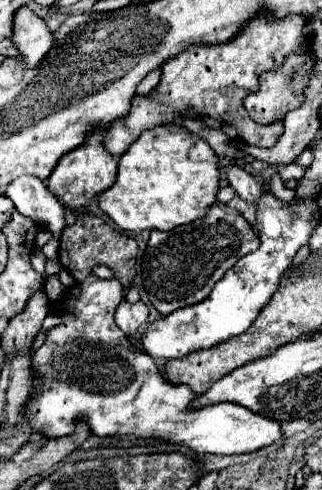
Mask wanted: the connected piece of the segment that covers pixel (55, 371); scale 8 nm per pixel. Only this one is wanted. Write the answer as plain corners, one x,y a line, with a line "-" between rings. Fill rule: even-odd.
91,275
91,277
81,285
81,295
79,295
79,297
65,297
65,299
59,299
57,303
53,303
53,313
57,313
63,321
61,321
61,325
49,329
45,343
33,353
33,373
35,373
35,375
43,375
41,387
39,387
37,393
33,393
33,397
29,399
29,407
25,407
25,409
27,409
27,415
29,415
29,423
31,423
33,429
37,429
39,433
43,433
43,435
47,435
47,437
63,437
63,435
73,433
73,427
75,427
77,421
83,421
83,423
87,423
87,425
91,427
91,433
93,433
93,435
99,435
99,437
113,437
113,435
119,435
119,437
123,437
123,435
157,437
157,439
165,439
165,441
169,441
169,443
173,443
173,445
185,445
185,447
193,449
193,451
199,453
199,455
201,455
201,453
215,453
215,455
251,453
251,451
259,451
259,449
263,449
263,447
275,443
277,439
281,439
281,435
283,435
283,433
281,433
281,423
277,423
277,421
273,421
273,419
265,419
265,417
261,417
261,415
257,415
257,413
253,413
253,411
249,411
249,409
245,409
245,407
241,407
241,405
233,405
233,403
229,403
229,401
223,401
223,403
213,403
213,405
205,405
205,407
193,409
191,403
195,401
197,395
195,395
187,385
169,385
169,381
165,381
165,377
161,375
161,371
157,369
157,365
153,363
153,359
151,359
147,353
139,351
139,349
127,339
127,335
115,325
113,317
115,317
115,309
117,309
117,305
119,305
121,301
123,301
123,287
121,287
121,283
119,283
117,279
103,281
103,279
97,279
95,275

